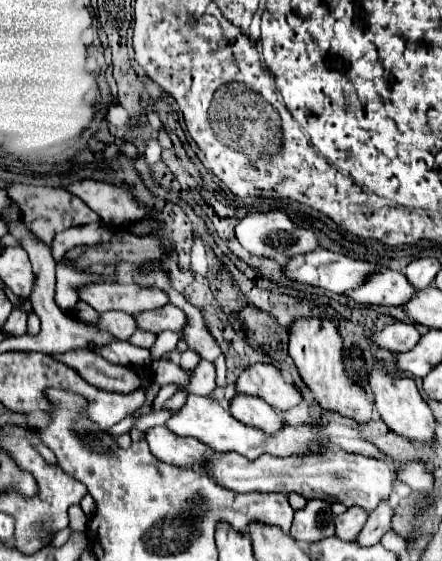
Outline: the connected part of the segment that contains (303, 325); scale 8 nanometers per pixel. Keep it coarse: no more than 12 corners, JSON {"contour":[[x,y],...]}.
{"contour":[[294,319],[288,353],[322,409],[360,423],[372,399],[346,377],[334,321]]}

